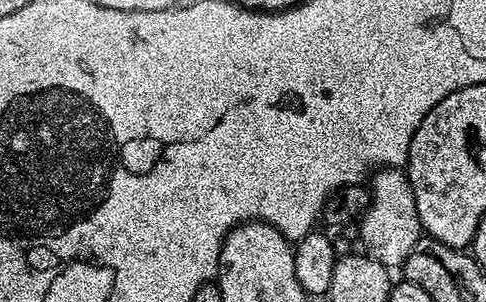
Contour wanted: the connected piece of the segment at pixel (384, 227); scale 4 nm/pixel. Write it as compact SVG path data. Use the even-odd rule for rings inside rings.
M386 167L378 169L372 174L371 182L368 186L369 206L366 207L363 216L360 218L361 225L361 245L368 256L373 257L379 263L383 263L383 267L390 271L400 270L404 266L407 255L411 255L411 251L415 247L415 243L423 236L421 228L421 220L419 219L419 211L415 207L415 195L413 188L409 182L408 176L400 168Z

